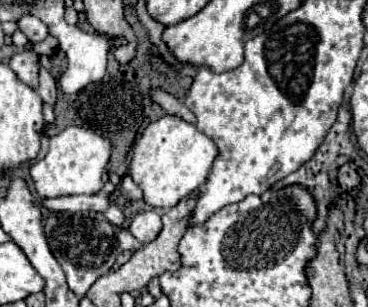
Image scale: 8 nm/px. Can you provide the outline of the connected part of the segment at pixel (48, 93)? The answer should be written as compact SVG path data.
M41 67L39 71L39 91L37 91L43 99L43 103L47 103L49 107L53 107L57 103L57 81L51 77L51 73L47 69Z

